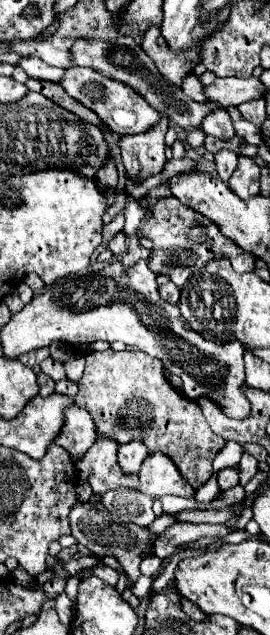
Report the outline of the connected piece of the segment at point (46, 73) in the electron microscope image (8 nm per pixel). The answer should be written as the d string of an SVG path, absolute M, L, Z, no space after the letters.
M20 58L18 66L30 76L30 78L38 78L38 80L48 80L48 82L58 82L60 76L64 76L64 68L52 68L48 64L44 64L42 60L36 58Z

